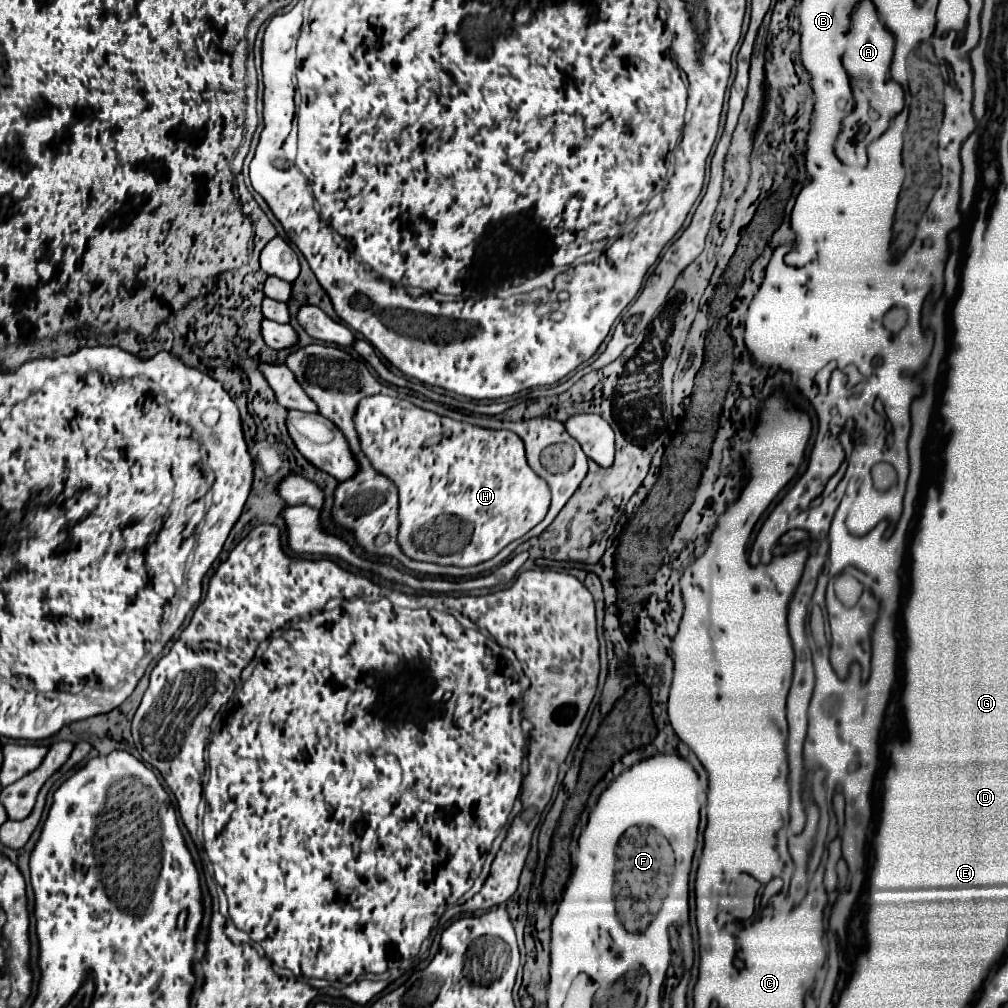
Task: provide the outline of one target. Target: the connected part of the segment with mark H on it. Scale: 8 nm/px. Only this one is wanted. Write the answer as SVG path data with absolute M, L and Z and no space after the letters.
M391 396L363 398L355 412L355 426L361 448L375 470L389 476L399 488L399 544L409 558L445 566L475 566L525 536L547 516L551 490L531 470L523 440L511 430L491 430L457 422Z

